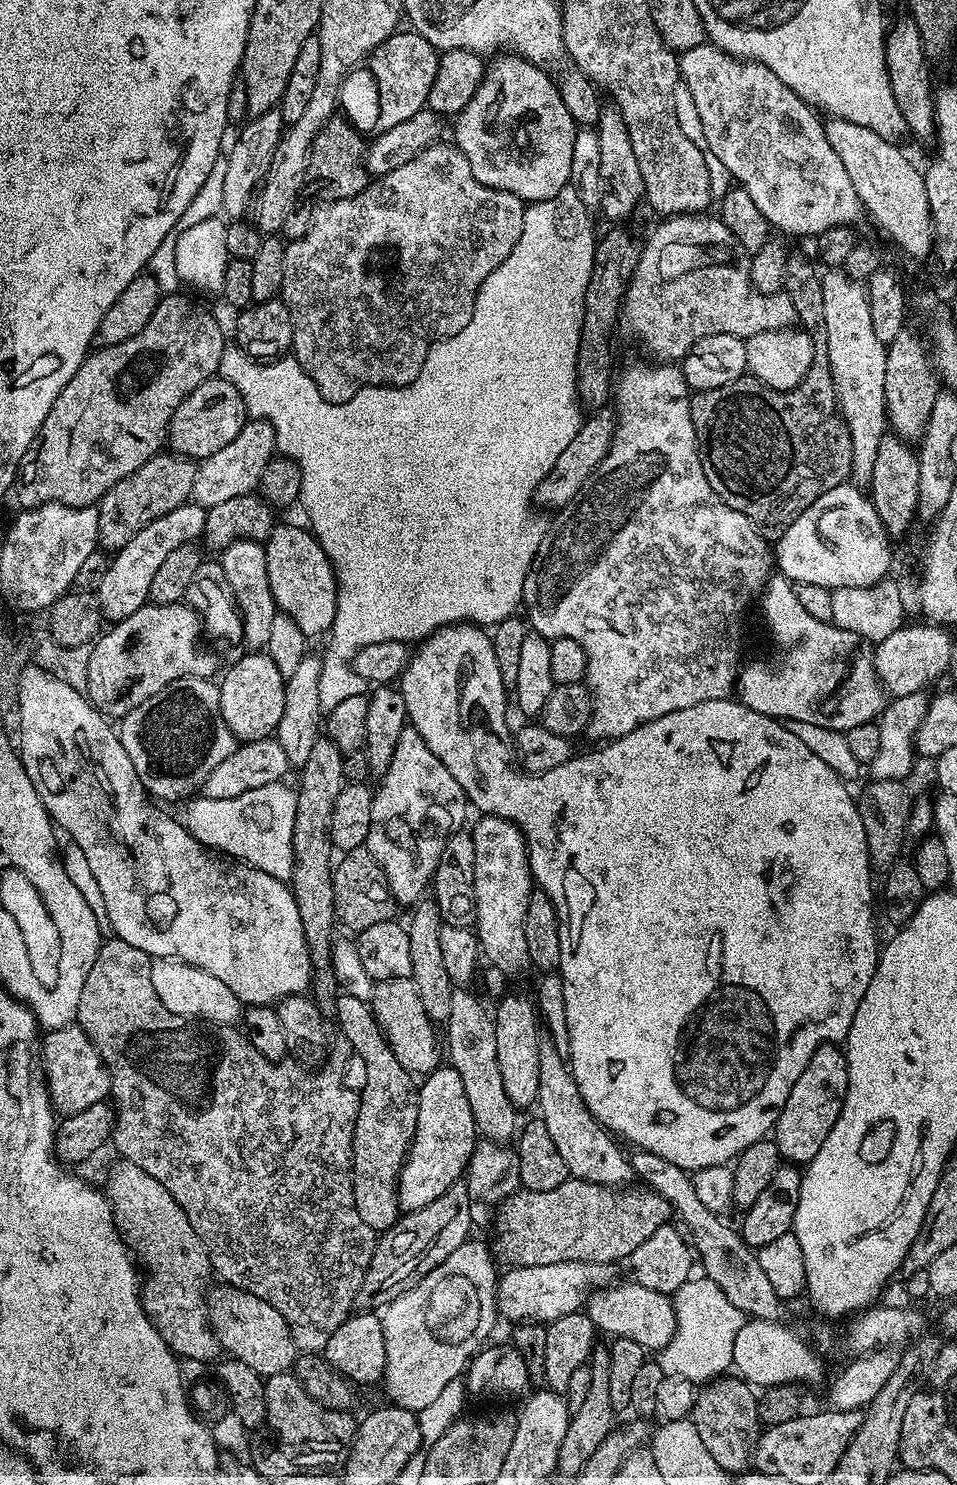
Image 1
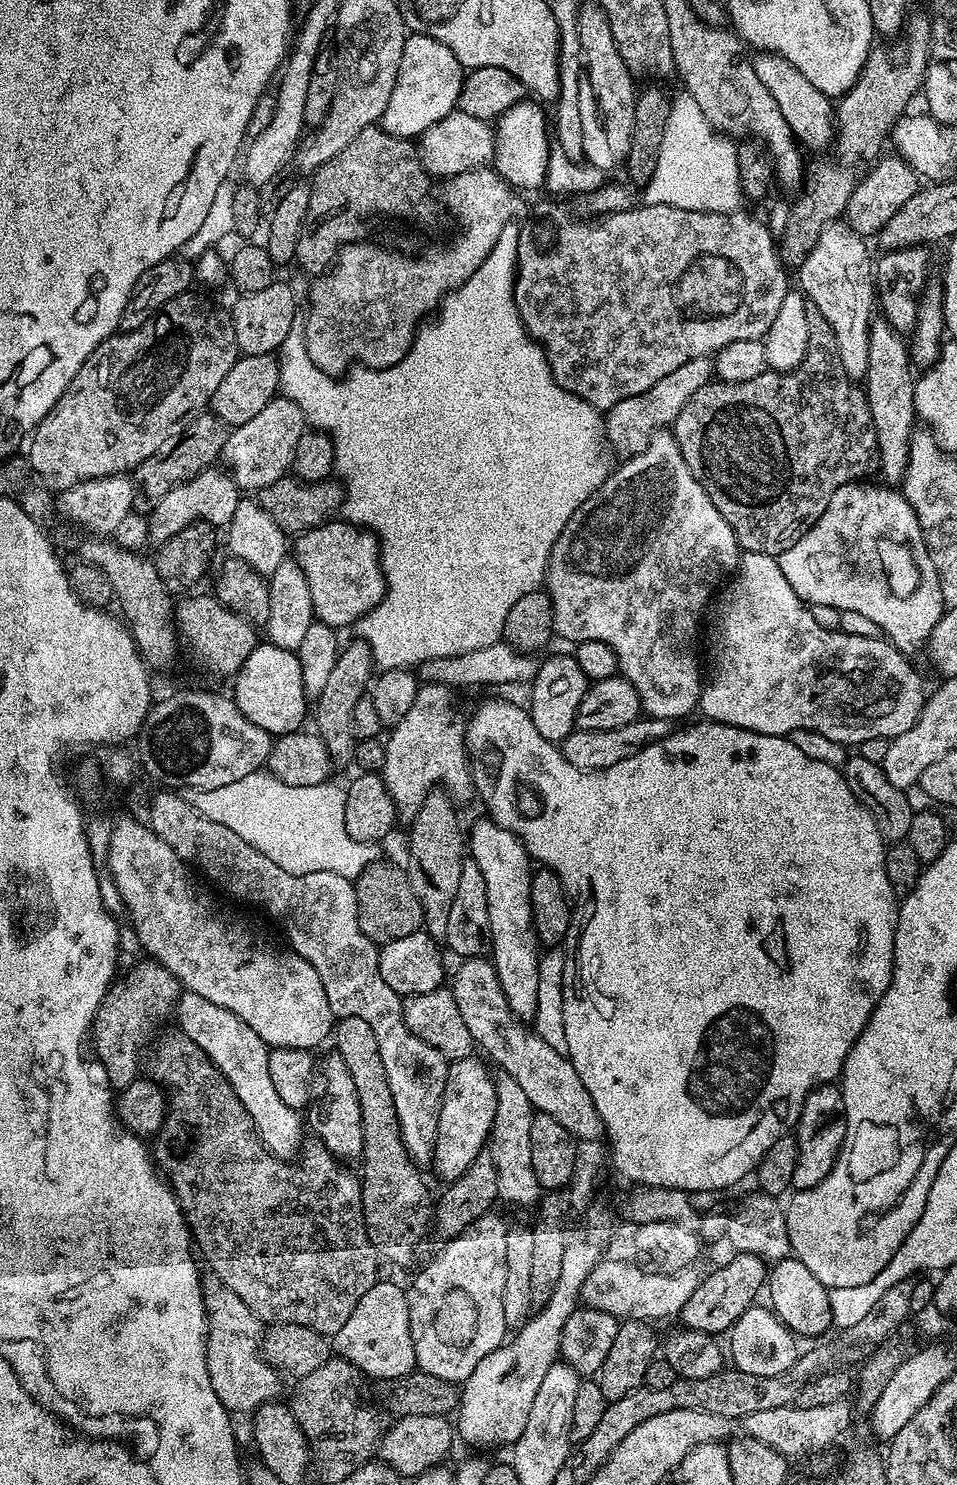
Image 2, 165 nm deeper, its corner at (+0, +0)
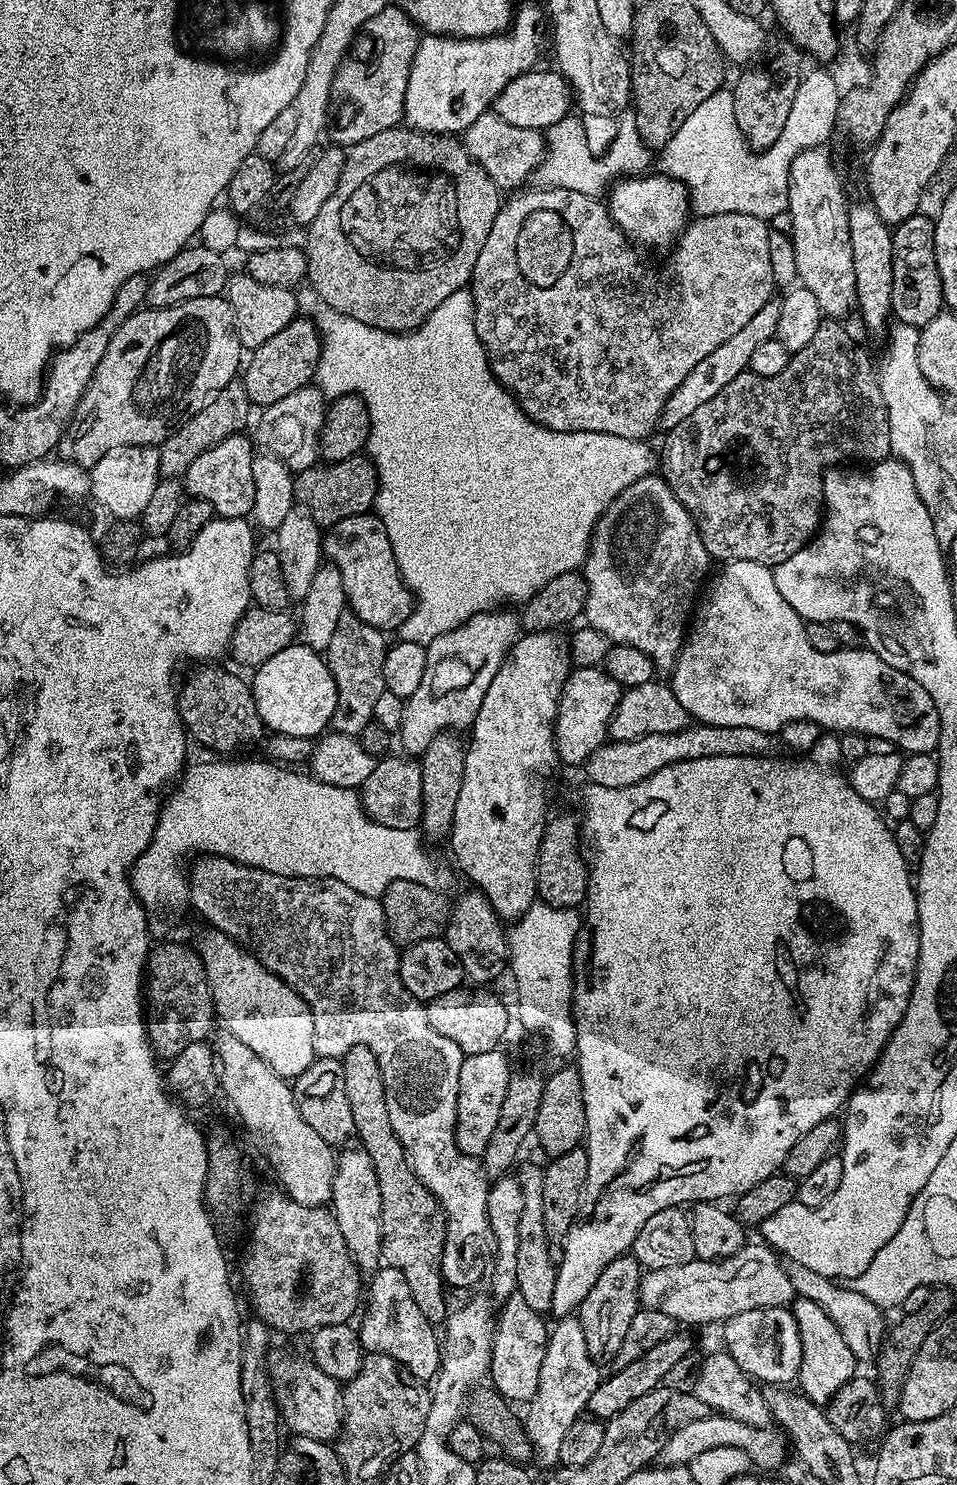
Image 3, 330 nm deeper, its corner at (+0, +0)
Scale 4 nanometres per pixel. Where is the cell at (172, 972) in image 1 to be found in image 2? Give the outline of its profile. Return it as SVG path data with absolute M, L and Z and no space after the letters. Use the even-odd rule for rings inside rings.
M185 991L180 999L175 1001L174 1016L175 1019L180 1019L179 1031L183 1032L186 1038L190 1038L190 1042L197 1044L208 1055L210 1062L214 1062L214 1066L226 1077L238 1102L242 1102L242 1106L250 1114L264 1147L274 1156L295 1157L302 1148L302 1143L300 1144L302 1116L299 1111L286 1106L286 1102L282 1102L282 1098L278 1098L278 1093L274 1091L274 1082L270 1082L270 1066L268 1065L269 1045L265 1044L262 1038L258 1038L258 1034L254 1034L254 1030L250 1030L250 1026L246 1026L242 1018L238 1018L222 1006L214 1006L214 1002L206 1002L206 998L190 991Z

